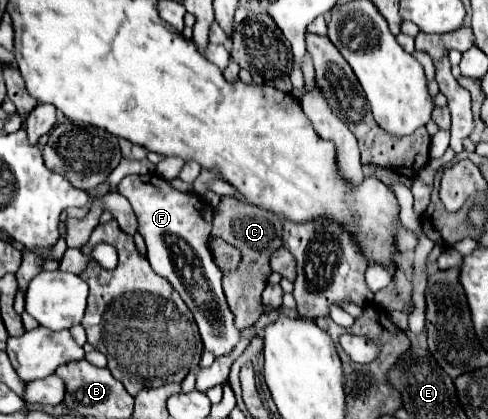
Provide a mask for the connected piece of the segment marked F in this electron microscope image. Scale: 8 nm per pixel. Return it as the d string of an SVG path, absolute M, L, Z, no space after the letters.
M127 175L117 185L117 193L121 193L135 211L153 271L165 277L193 311L205 351L213 353L215 359L231 353L239 343L239 329L235 329L235 317L221 289L223 273L213 263L213 255L207 249L213 209L205 201L199 201L195 193L181 193L165 179L161 183L157 175Z

